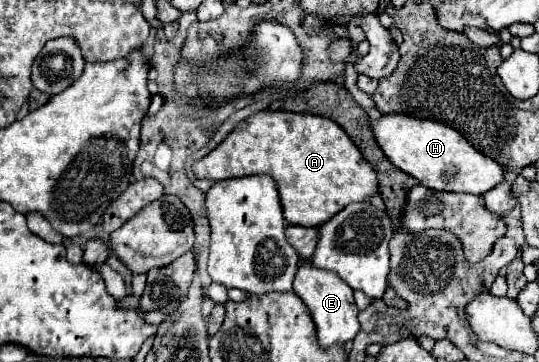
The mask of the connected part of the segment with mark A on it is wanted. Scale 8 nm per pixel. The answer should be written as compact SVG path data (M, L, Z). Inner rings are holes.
M289 111L255 113L243 123L239 123L235 131L229 133L225 141L221 141L209 155L195 161L191 169L197 179L211 179L211 181L267 173L277 183L285 219L287 223L293 225L311 225L311 227L323 225L349 203L369 201L369 195L377 193L377 175L371 169L371 165L363 161L359 149L353 145L347 133L331 119L307 113L289 113Z

